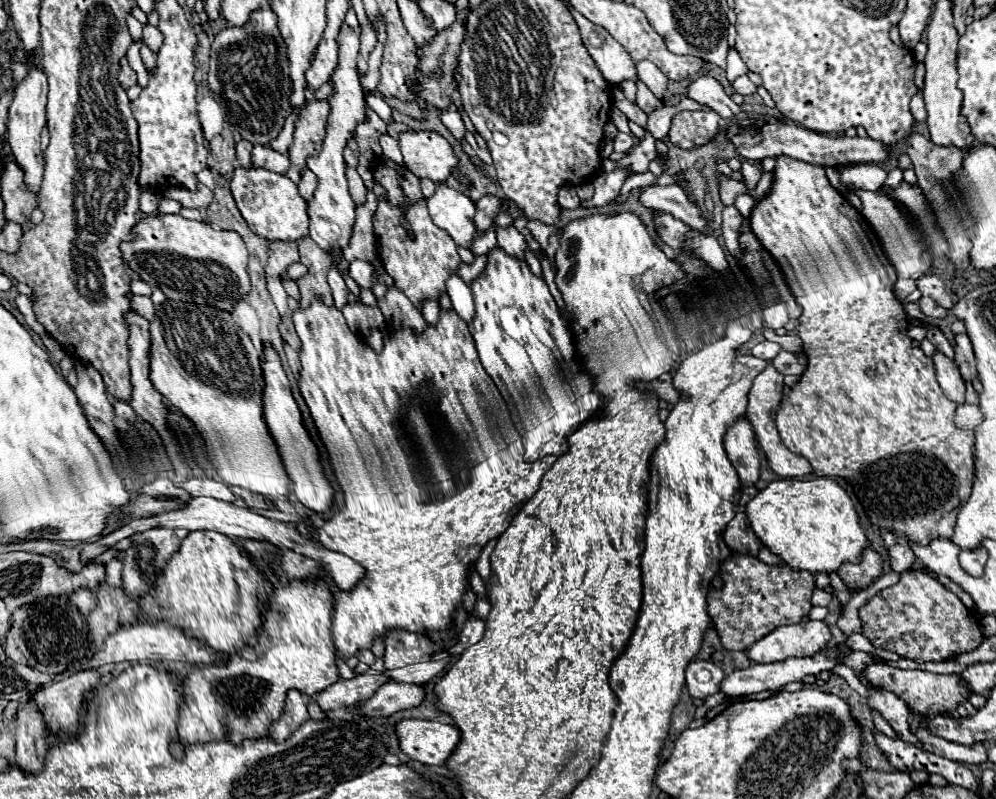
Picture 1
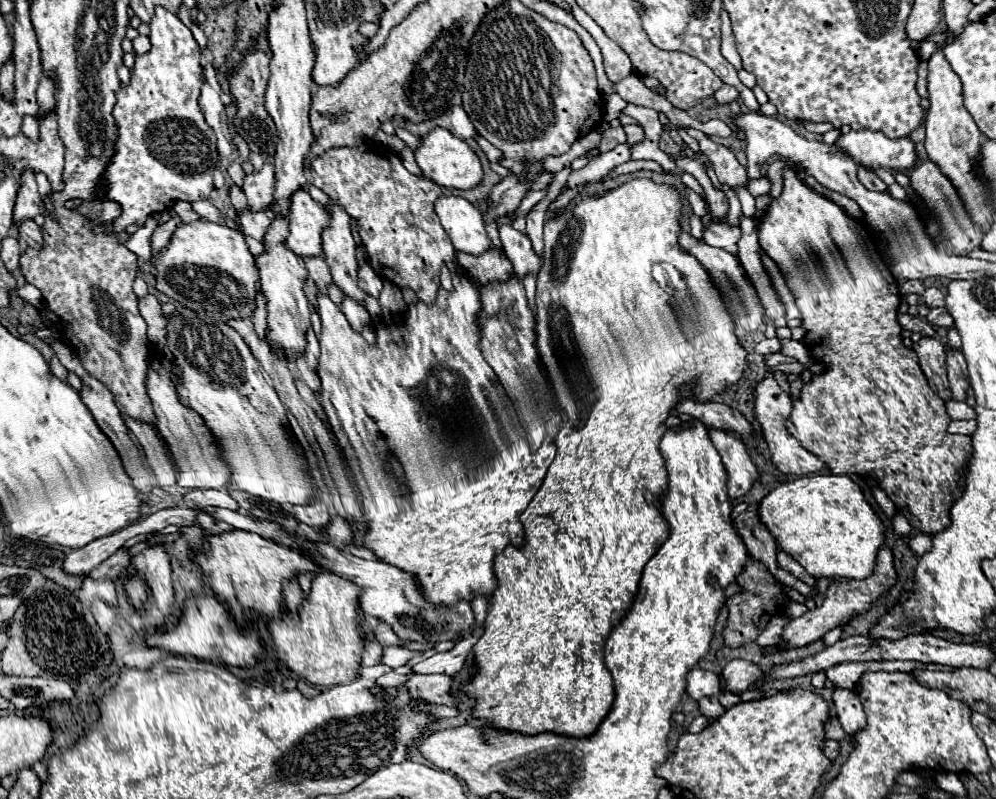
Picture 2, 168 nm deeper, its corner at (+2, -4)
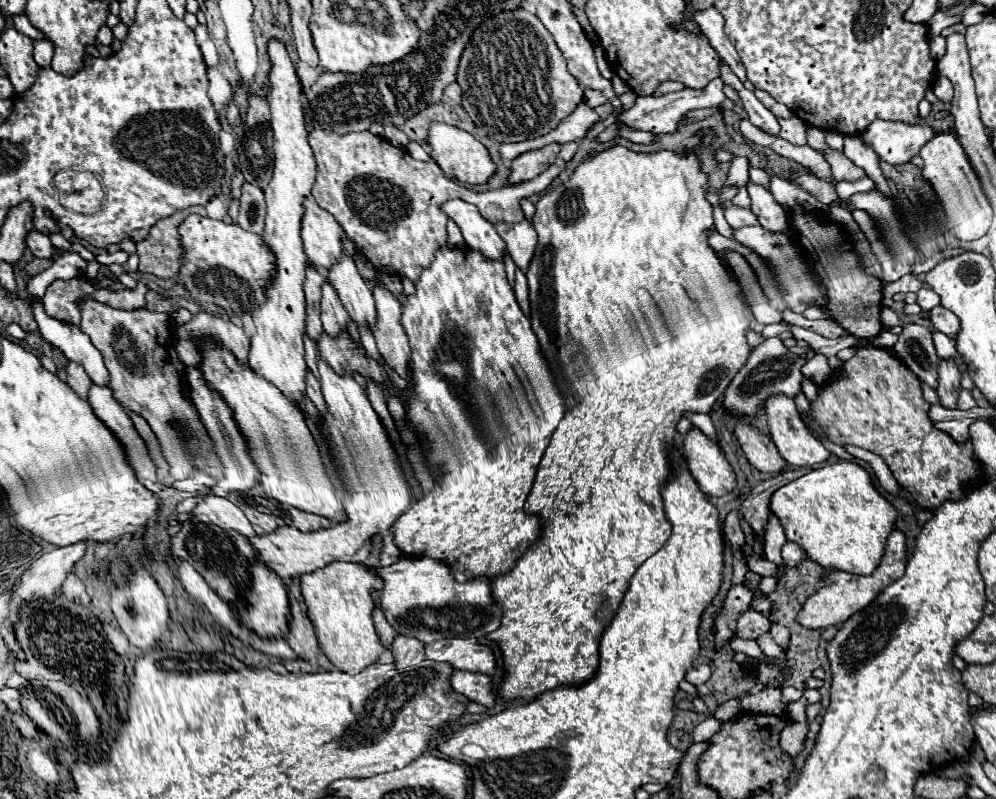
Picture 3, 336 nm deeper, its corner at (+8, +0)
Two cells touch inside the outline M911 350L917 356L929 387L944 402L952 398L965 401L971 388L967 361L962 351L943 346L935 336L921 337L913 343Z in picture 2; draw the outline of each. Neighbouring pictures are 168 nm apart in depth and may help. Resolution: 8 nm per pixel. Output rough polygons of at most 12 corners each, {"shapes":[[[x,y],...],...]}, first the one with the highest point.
{"shapes":[[[935,336],[921,337],[911,350],[929,387],[952,399],[946,348]],[[946,348],[952,398],[964,402],[971,388],[962,351]]]}

